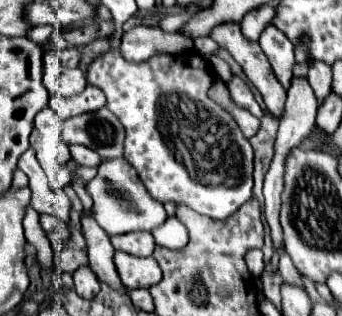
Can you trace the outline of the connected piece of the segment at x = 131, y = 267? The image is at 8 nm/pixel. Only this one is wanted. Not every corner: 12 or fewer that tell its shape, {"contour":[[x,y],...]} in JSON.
{"contour":[[115,251],[113,261],[127,291],[161,281],[153,257]]}

